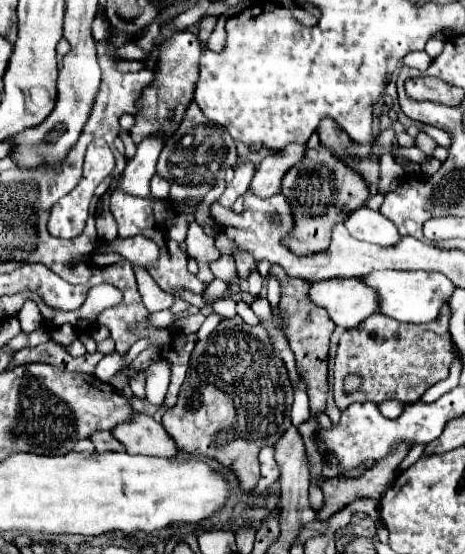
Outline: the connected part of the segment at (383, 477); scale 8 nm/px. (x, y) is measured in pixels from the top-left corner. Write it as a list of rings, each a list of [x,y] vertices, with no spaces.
[[[410,442],[396,444],[390,450],[388,456],[378,460],[370,470],[366,470],[358,478],[350,478],[350,476],[340,474],[340,476],[336,476],[332,480],[326,480],[324,482],[324,506],[318,510],[316,520],[320,520],[320,522],[328,520],[332,514],[340,512],[346,504],[350,504],[356,498],[380,500],[384,490],[394,480],[396,468],[406,458],[410,448],[412,448]]]

